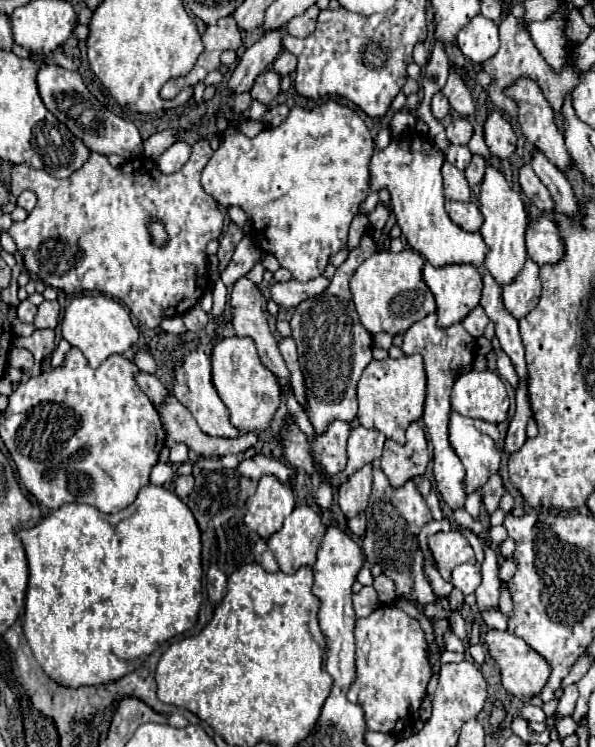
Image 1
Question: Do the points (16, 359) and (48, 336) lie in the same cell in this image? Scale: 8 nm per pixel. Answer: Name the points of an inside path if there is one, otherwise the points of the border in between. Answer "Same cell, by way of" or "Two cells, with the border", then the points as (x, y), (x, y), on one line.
Two cells, with the border (12, 346), (18, 349), (29, 350), (33, 354), (33, 357), (35, 357), (35, 360), (38, 364)

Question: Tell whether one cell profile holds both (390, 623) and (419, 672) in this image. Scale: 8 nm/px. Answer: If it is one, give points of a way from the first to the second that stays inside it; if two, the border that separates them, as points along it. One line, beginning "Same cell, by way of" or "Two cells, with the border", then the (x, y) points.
Same cell, by way of (395, 638)

